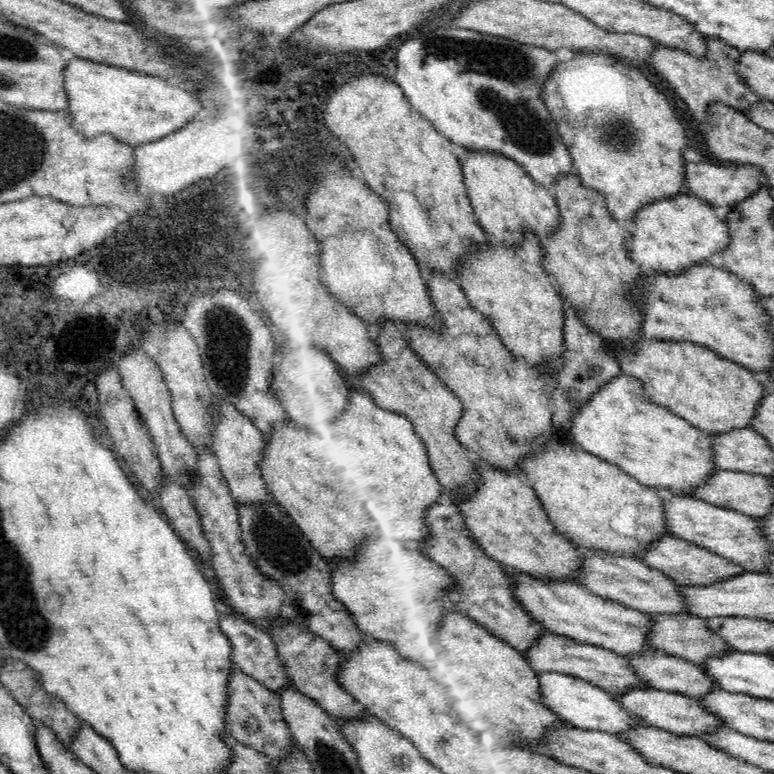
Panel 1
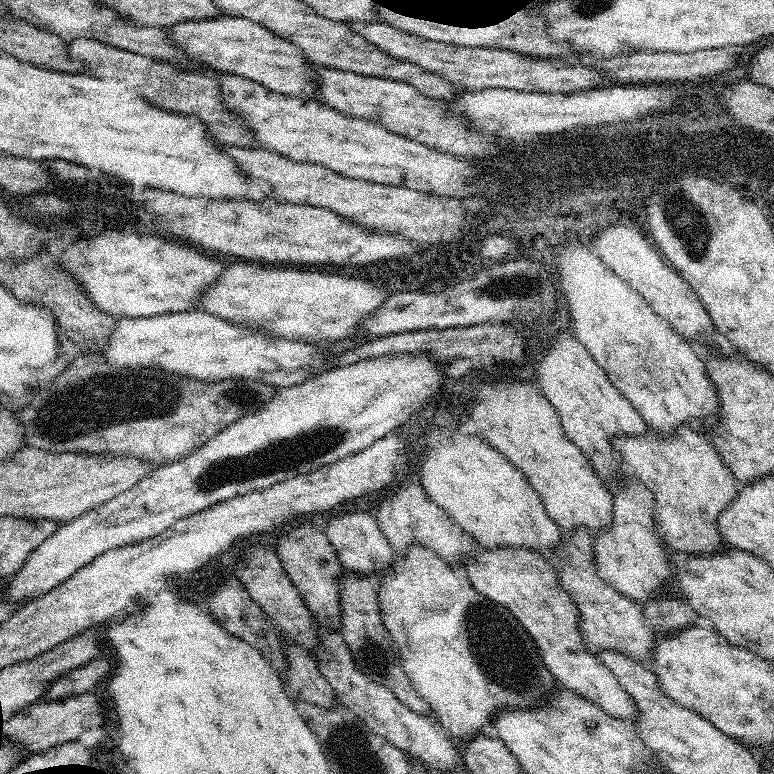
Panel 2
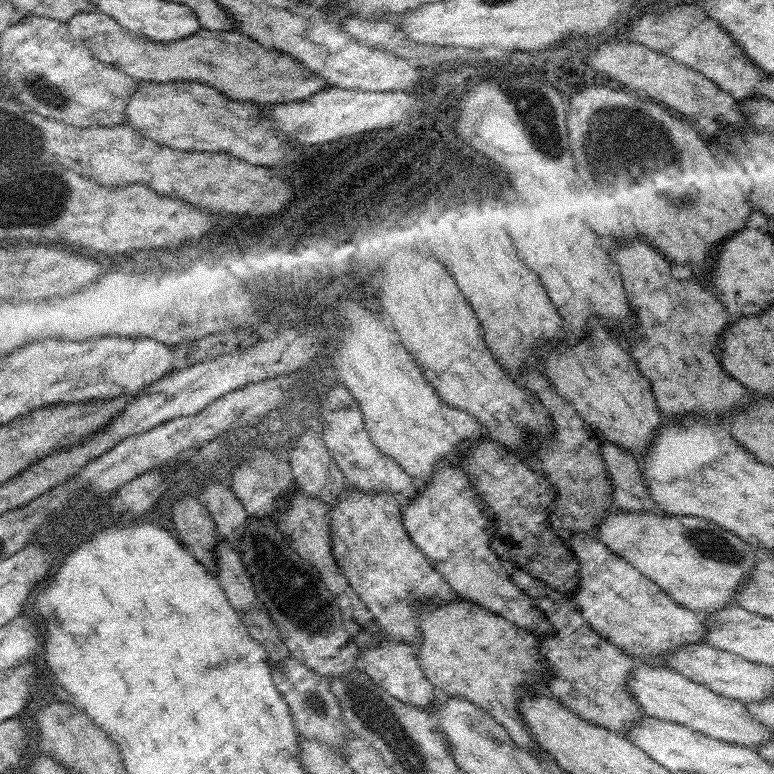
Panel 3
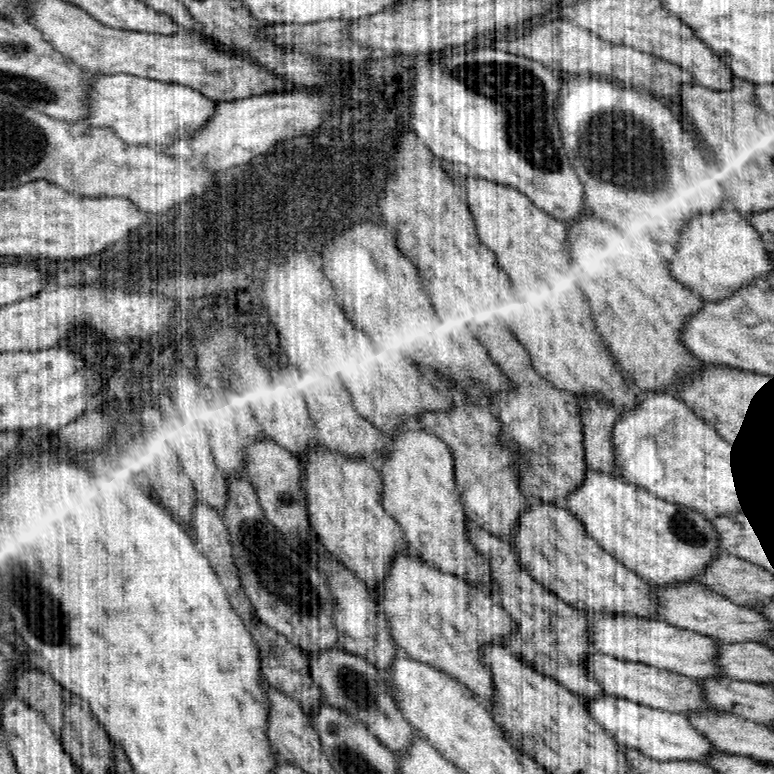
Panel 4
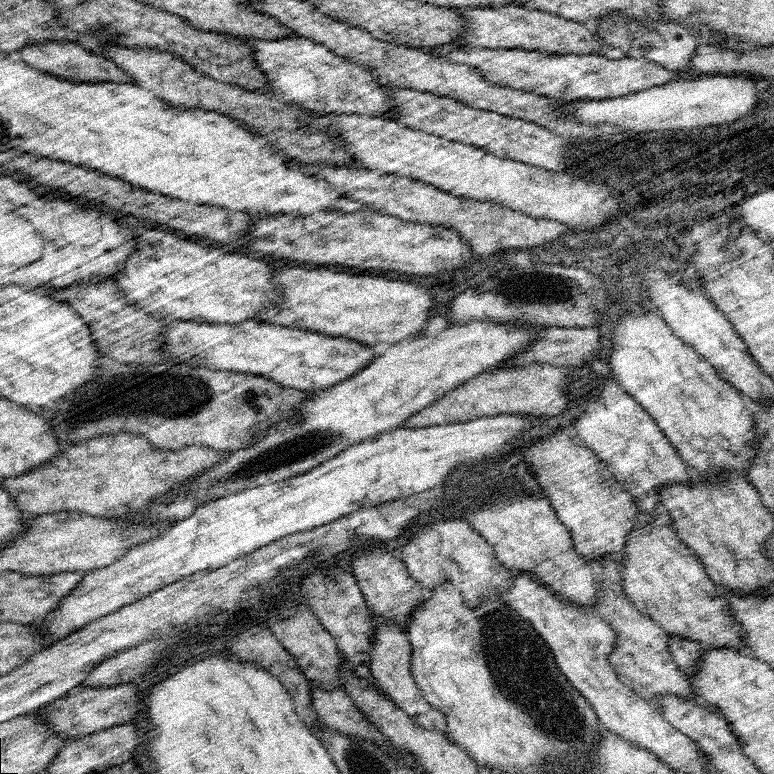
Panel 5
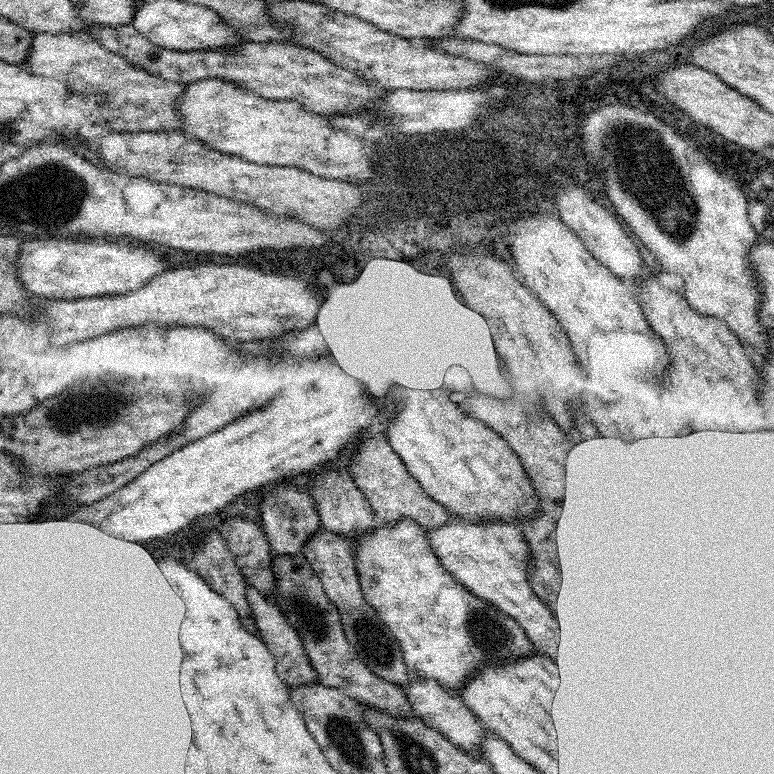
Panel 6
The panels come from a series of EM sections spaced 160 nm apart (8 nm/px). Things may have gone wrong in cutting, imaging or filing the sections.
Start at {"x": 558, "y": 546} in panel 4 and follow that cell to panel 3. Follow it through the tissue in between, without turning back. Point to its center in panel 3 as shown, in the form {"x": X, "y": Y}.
{"x": 617, "y": 601}

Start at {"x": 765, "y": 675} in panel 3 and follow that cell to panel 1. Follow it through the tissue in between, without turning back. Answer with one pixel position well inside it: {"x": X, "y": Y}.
{"x": 563, "y": 607}

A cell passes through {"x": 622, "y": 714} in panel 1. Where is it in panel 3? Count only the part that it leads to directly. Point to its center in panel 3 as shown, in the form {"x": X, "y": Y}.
{"x": 682, "y": 750}

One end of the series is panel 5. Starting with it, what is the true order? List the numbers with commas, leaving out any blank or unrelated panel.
5, 2, 6, 3, 4, 1

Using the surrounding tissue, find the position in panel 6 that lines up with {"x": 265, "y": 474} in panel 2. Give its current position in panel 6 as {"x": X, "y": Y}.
{"x": 273, "y": 475}

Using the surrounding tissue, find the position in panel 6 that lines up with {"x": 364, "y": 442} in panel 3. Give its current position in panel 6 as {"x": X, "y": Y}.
{"x": 365, "y": 444}

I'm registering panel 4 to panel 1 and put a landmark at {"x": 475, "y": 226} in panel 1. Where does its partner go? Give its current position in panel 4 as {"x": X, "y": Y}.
{"x": 469, "y": 240}

